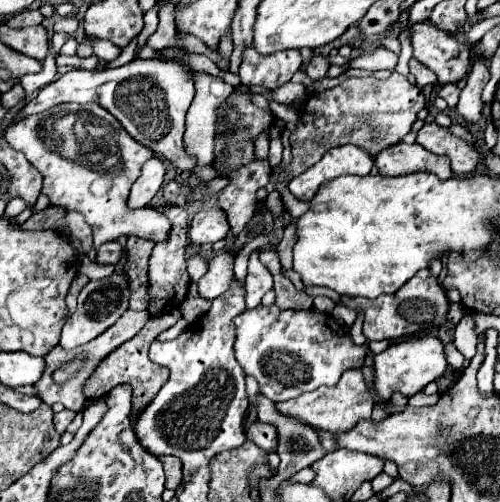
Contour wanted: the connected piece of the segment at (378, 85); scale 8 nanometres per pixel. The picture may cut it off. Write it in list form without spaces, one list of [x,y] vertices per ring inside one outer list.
[[[393,71],[385,81],[375,77],[349,77],[333,89],[313,93],[299,107],[299,121],[293,133],[289,133],[293,161],[285,165],[273,185],[279,181],[291,181],[301,175],[305,169],[317,163],[329,149],[341,145],[357,145],[371,159],[375,159],[383,149],[397,145],[403,135],[407,135],[417,119],[417,113],[425,107],[425,97],[419,87],[411,85],[403,75]]]

